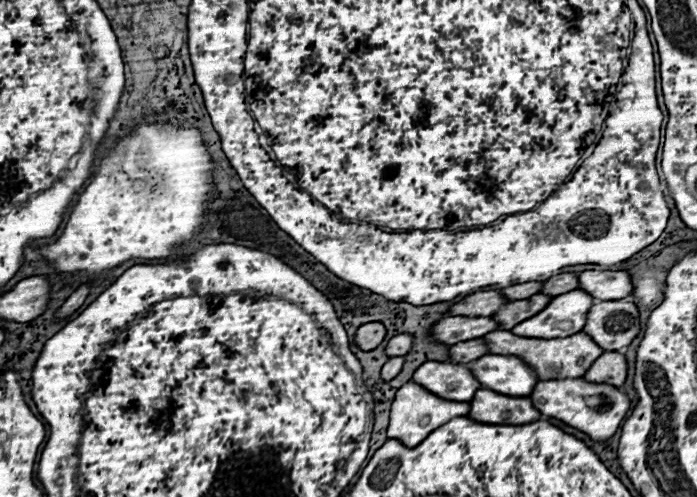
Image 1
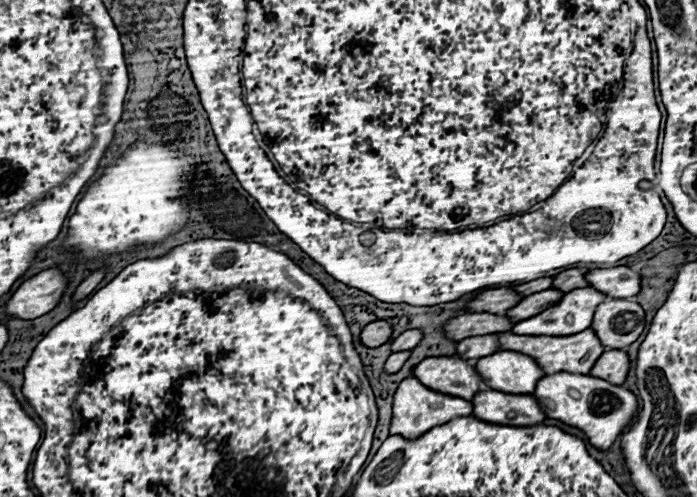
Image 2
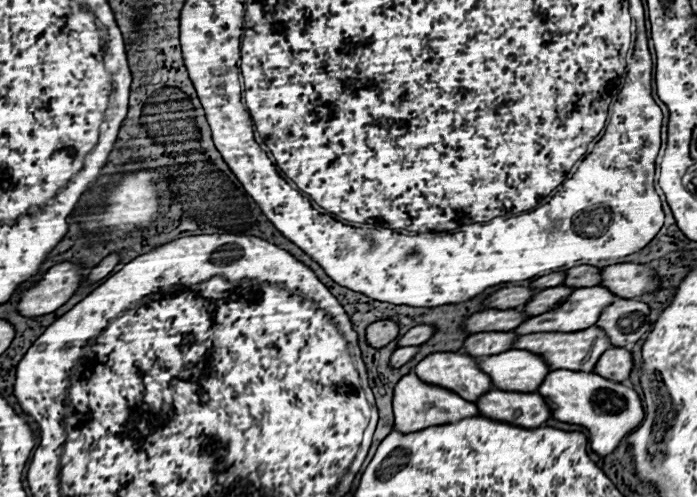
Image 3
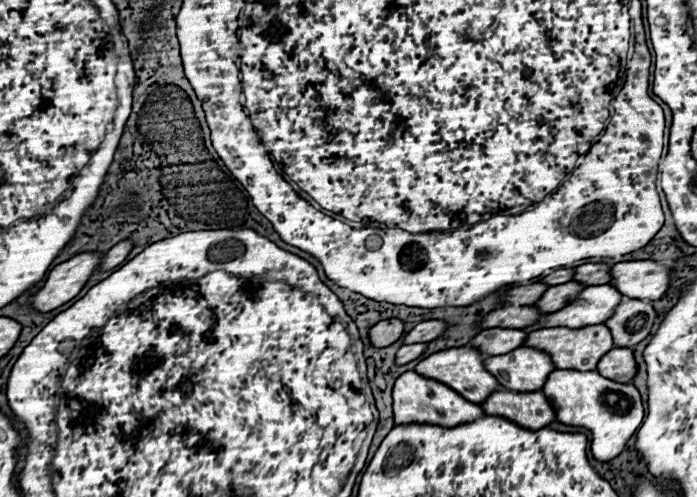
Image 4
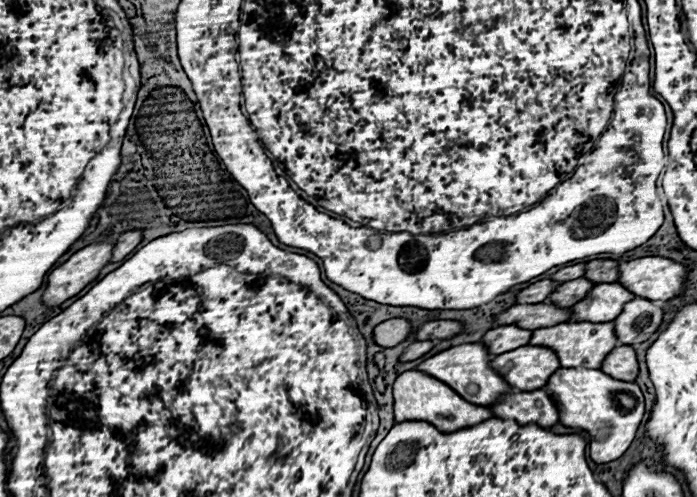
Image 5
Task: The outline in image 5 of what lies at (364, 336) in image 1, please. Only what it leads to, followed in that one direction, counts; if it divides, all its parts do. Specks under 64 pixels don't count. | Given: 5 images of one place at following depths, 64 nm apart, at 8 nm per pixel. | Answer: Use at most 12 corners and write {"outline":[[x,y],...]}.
{"outline":[[392,318],[374,328],[374,342],[392,348],[406,340],[408,320]]}

